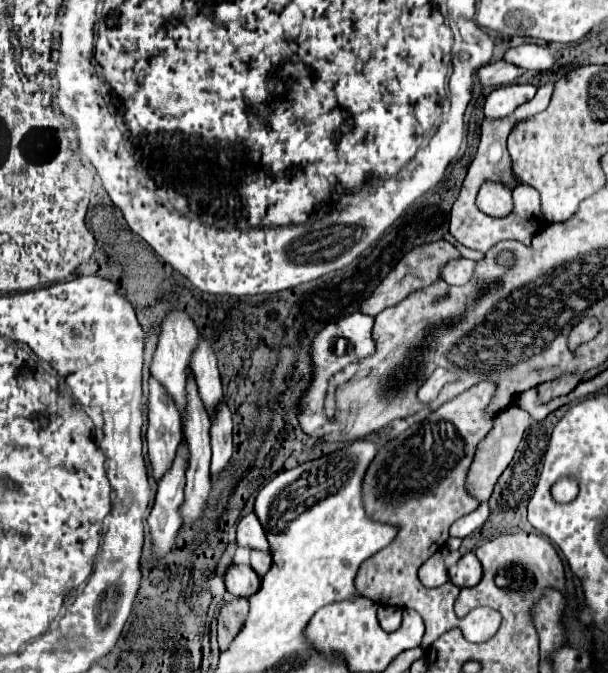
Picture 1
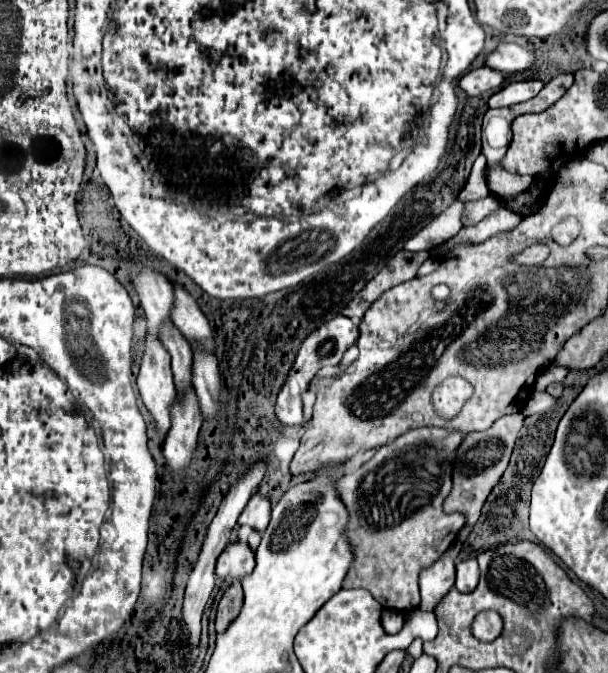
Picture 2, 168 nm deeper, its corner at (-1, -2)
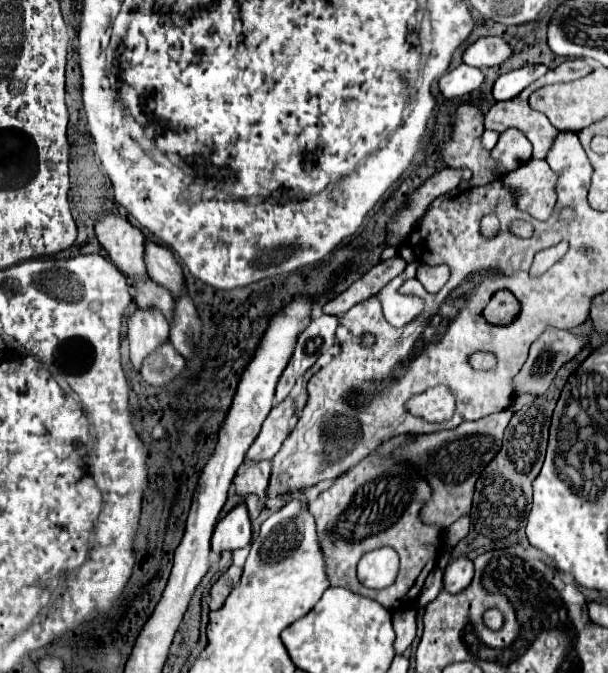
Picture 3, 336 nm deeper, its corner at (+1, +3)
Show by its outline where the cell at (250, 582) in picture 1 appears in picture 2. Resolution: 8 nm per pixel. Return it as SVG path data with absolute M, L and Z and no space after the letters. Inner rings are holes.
M231 542L217 558L217 576L229 580L241 580L247 576L255 566L255 552L249 548L247 542Z

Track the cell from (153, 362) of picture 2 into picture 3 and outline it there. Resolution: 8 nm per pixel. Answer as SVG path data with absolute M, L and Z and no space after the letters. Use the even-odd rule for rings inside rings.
M137 309L129 317L127 337L131 343L131 363L135 371L141 373L143 359L159 345L169 341L169 325L163 321L163 317L159 317L159 313L143 313Z

